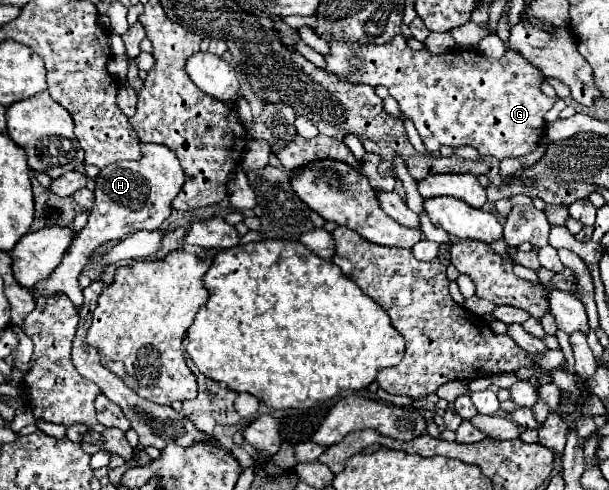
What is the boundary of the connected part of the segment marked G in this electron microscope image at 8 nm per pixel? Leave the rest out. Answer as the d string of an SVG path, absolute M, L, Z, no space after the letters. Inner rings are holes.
M398 33L396 39L384 45L368 47L330 41L330 57L326 61L328 73L344 75L350 83L388 87L404 117L418 129L428 151L438 151L442 145L470 145L480 155L498 159L526 155L538 147L544 133L544 115L558 99L540 91L544 79L540 69L516 51L508 51L502 59L488 59L464 49L430 57L424 49L410 49Z

